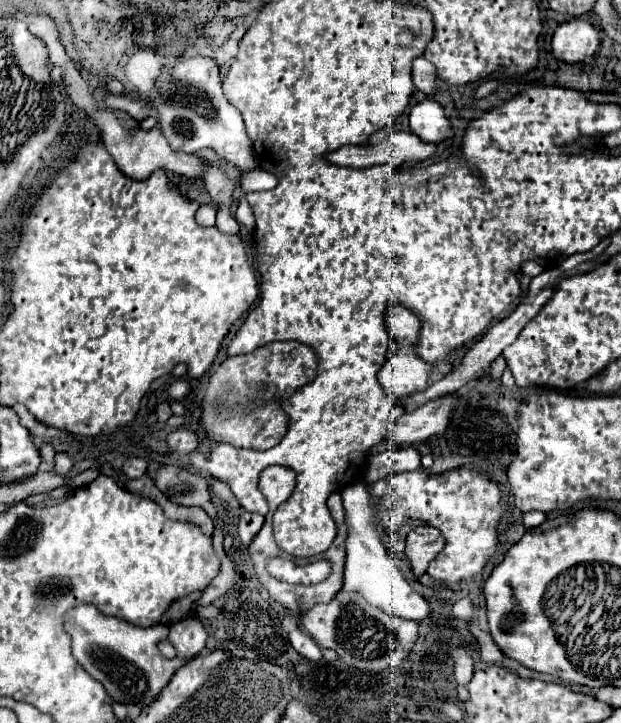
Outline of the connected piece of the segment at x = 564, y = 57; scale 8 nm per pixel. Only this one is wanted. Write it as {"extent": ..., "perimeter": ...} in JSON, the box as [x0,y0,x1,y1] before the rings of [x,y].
{"extent":[552,19,598,65],"perimeter":[[[572,19],[562,25],[552,35],[552,55],[568,65],[582,63],[592,57],[598,49],[598,31],[590,21]]]}

